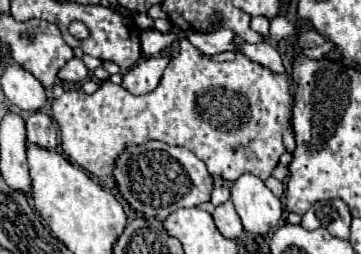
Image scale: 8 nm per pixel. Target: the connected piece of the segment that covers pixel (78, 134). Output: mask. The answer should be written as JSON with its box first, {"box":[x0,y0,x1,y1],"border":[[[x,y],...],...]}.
{"box":[52,47,290,187],"border":[[[180,47],[178,55],[168,63],[160,85],[146,95],[128,95],[122,85],[102,83],[100,89],[92,95],[82,91],[66,91],[62,97],[52,103],[52,117],[58,123],[62,135],[64,153],[84,167],[88,173],[96,175],[104,181],[104,185],[114,187],[112,179],[112,163],[116,155],[128,143],[146,143],[150,139],[164,141],[168,145],[180,145],[190,149],[198,159],[206,163],[208,173],[214,177],[222,177],[226,181],[236,181],[238,177],[250,173],[258,179],[266,181],[274,167],[280,161],[280,155],[286,151],[282,145],[282,131],[288,127],[290,119],[290,89],[286,75],[274,75],[266,67],[252,63],[244,55],[236,55],[234,61],[212,61],[196,47]]]}

